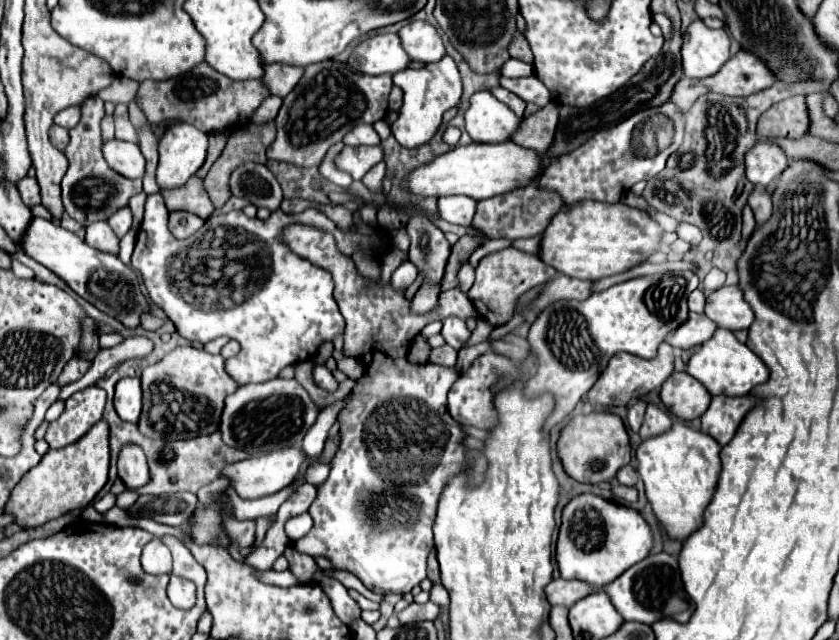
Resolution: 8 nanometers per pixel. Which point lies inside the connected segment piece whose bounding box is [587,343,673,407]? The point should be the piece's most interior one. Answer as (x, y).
(627, 377)

